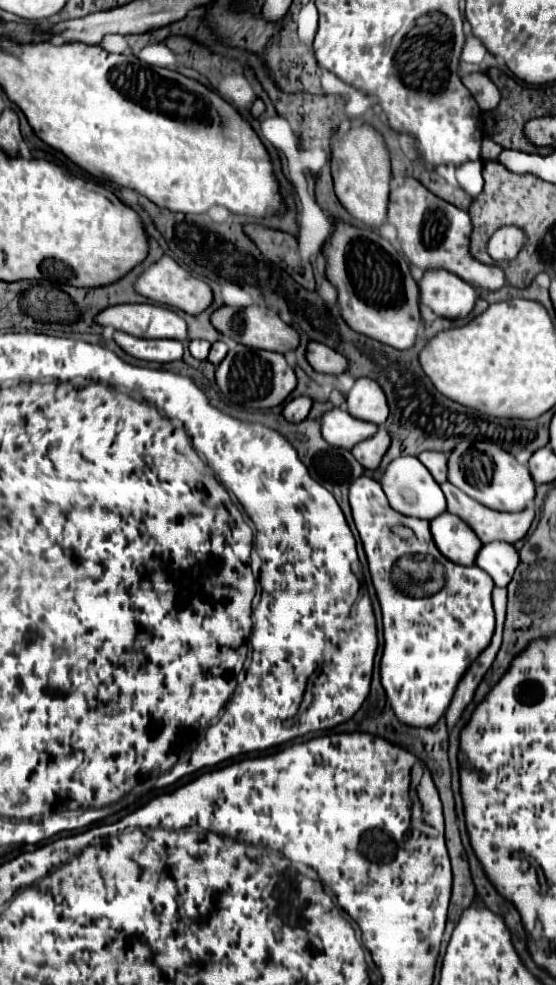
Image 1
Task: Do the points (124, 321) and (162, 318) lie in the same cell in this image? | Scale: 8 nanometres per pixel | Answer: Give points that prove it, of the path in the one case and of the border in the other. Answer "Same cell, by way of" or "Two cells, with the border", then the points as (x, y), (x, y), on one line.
Same cell, by way of (146, 334)

